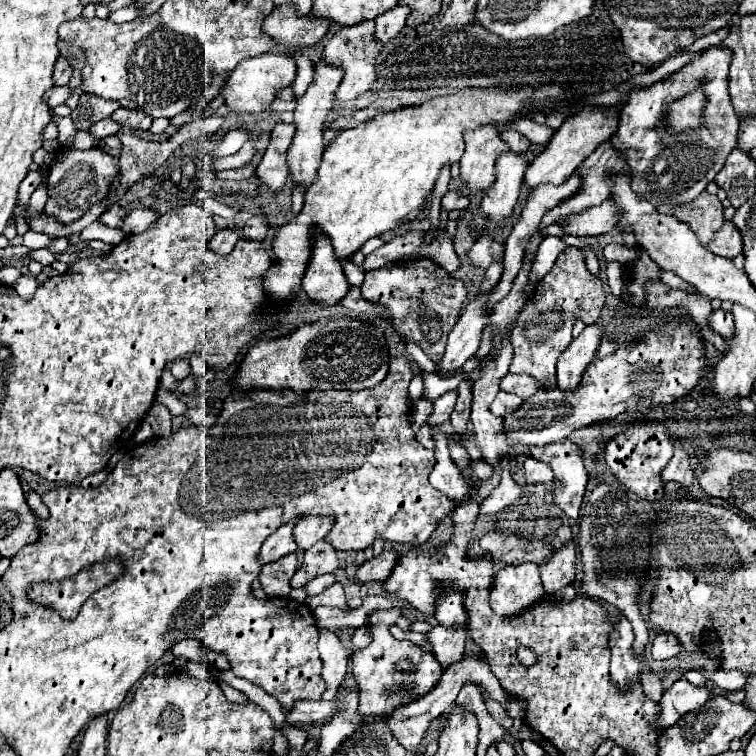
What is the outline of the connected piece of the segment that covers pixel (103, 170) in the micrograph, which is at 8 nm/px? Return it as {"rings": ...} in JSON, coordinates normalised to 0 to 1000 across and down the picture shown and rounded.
{"rings":[[[135,196],[119,198],[82,198],[74,204],[74,212],[63,222],[63,267],[58,272],[61,286],[77,288],[82,296],[95,296],[111,286],[124,270],[135,267],[148,246],[148,238],[159,233],[156,209],[140,204]]]}

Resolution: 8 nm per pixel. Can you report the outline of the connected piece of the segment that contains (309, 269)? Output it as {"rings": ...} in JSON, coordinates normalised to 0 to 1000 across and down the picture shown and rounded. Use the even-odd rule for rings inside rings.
{"rings":[[[413,304],[410,344],[399,365],[399,381],[410,397],[426,399],[429,405],[444,402],[458,392],[463,376],[452,360],[450,344],[442,336],[437,317],[421,304]]]}

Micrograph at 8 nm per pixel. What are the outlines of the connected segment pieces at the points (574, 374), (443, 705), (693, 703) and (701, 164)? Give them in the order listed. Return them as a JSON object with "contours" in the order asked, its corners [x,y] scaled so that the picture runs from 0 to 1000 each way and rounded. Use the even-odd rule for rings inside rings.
{"contours":[[[[775,431],[767,444],[762,444],[754,458],[741,468],[735,484],[735,500],[741,516],[759,516],[775,489],[775,484],[786,476],[786,468],[794,458],[796,434]]],[[[614,865],[611,876],[603,876],[603,878],[593,881],[593,884],[587,886],[579,907],[577,907],[569,918],[558,921],[556,926],[545,929],[545,931],[540,931],[540,934],[532,934],[526,942],[521,942],[521,944],[511,952],[511,958],[513,958],[513,963],[519,966],[519,971],[521,971],[521,976],[526,979],[526,984],[534,987],[542,997],[548,997],[548,995],[553,992],[553,987],[556,987],[556,981],[558,981],[558,976],[561,976],[569,955],[571,955],[574,950],[585,947],[587,942],[593,942],[598,934],[601,934],[606,915],[608,915],[608,910],[611,910],[616,902],[627,902],[627,905],[638,907],[638,910],[640,910],[653,926],[659,926],[661,931],[669,926],[669,923],[667,923],[667,915],[664,915],[664,910],[661,910],[659,897],[651,892],[648,878],[643,876],[643,868],[640,868],[640,865]]],[[[905,894],[894,899],[878,918],[876,926],[870,929],[873,944],[865,950],[862,960],[865,963],[881,963],[897,955],[897,950],[907,942],[921,939],[939,923],[937,907],[918,907],[913,905]]],[[[937,63],[889,101],[865,108],[860,116],[833,122],[828,140],[820,146],[817,172],[807,183],[807,190],[817,198],[817,204],[823,204],[823,209],[828,209],[828,217],[833,220],[836,251],[868,275],[899,272],[923,262],[934,243],[942,241],[955,225],[963,204],[974,196],[979,159],[971,151],[963,127],[966,77],[968,71],[963,63]],[[923,108],[931,111],[931,124],[937,130],[926,169],[905,177],[884,177],[878,172],[878,148],[884,138],[915,122]]]]}

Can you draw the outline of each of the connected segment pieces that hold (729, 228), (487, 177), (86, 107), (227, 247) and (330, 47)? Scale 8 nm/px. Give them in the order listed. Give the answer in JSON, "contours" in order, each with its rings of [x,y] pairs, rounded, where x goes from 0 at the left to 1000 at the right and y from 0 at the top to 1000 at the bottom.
{"contours":[[[[958,294],[958,299],[947,307],[942,320],[937,323],[937,331],[958,339],[958,341],[974,341],[981,336],[981,310],[968,294]]],[[[635,167],[616,172],[616,198],[608,209],[608,241],[622,257],[640,254],[653,241],[653,217],[661,204],[672,201],[672,190],[661,185],[661,172]]],[[[108,124],[103,143],[95,146],[95,159],[103,172],[116,172],[124,161],[143,156],[156,143],[156,135],[138,132],[124,124]]],[[[296,302],[291,304],[283,315],[280,315],[280,328],[288,333],[288,336],[302,336],[312,320],[317,317],[317,310],[315,310],[315,302]]],[[[476,29],[474,34],[452,37],[447,45],[442,45],[431,56],[431,63],[429,63],[423,79],[429,79],[431,85],[439,85],[439,87],[455,93],[455,103],[452,103],[444,124],[442,124],[447,135],[468,132],[468,130],[474,130],[476,124],[481,124],[484,119],[492,116],[492,108],[497,103],[495,82],[497,82],[500,69],[505,66],[505,56],[492,53],[492,42],[495,42],[495,29]]]]}

